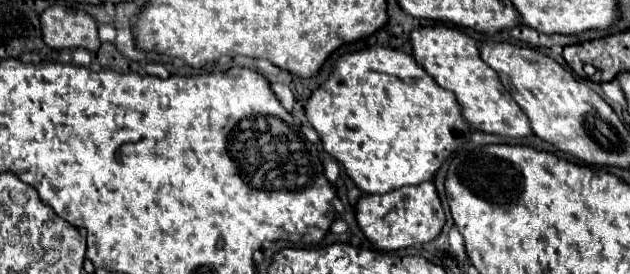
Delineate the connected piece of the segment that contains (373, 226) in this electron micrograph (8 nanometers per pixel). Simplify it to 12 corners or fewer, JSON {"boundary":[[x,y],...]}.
{"boundary":[[432,182],[364,194],[356,220],[378,250],[432,242],[446,216]]}

